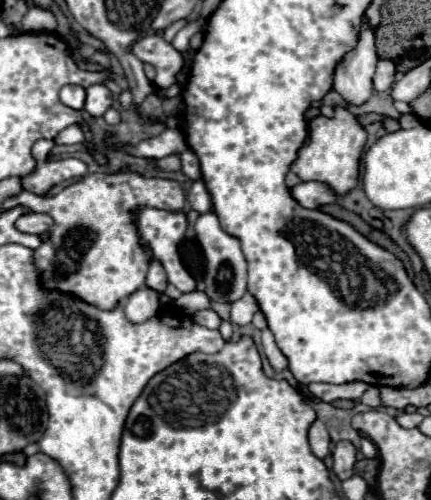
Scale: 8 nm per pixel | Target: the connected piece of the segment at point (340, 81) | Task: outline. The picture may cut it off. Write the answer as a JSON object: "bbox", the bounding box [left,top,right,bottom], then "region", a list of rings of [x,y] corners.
{"bbox":[334,18,378,106],"region":[[[364,18],[364,30],[354,50],[350,50],[336,68],[334,74],[334,90],[344,98],[350,106],[362,106],[374,94],[372,76],[378,64],[374,32],[368,20]]]}

